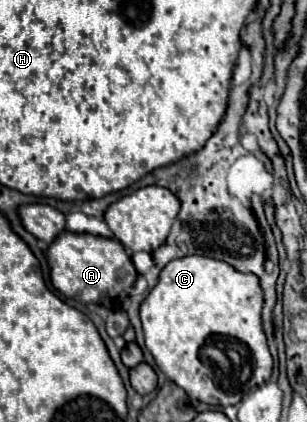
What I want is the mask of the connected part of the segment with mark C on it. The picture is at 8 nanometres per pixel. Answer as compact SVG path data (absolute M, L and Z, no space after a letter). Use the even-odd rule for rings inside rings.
M187 255L169 261L157 279L157 285L149 291L141 303L139 315L145 335L145 345L151 351L157 367L167 379L177 383L191 399L207 405L235 405L253 387L265 383L273 371L273 359L267 347L267 339L261 327L263 291L259 279L251 273L239 273L229 263L203 255ZM225 357L229 367L225 367Z

